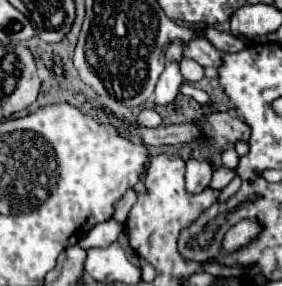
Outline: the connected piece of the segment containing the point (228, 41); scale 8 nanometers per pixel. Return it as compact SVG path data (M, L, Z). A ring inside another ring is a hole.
M207 26L205 36L207 36L207 40L209 40L217 50L221 50L221 52L241 52L241 50L247 48L247 42L245 42L245 40L235 38L235 36L231 36L231 34L227 34L227 32L219 32L219 30L211 28L211 26Z

